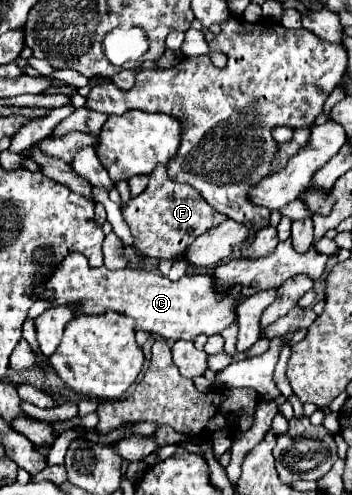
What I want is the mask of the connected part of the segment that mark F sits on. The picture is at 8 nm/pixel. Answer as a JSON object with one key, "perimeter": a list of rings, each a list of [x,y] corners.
{"perimeter":[[[156,166],[154,174],[150,174],[148,188],[122,208],[122,216],[132,230],[136,246],[156,260],[180,258],[196,236],[226,220],[226,216],[216,212],[192,186],[172,182],[166,174],[166,166]]]}

